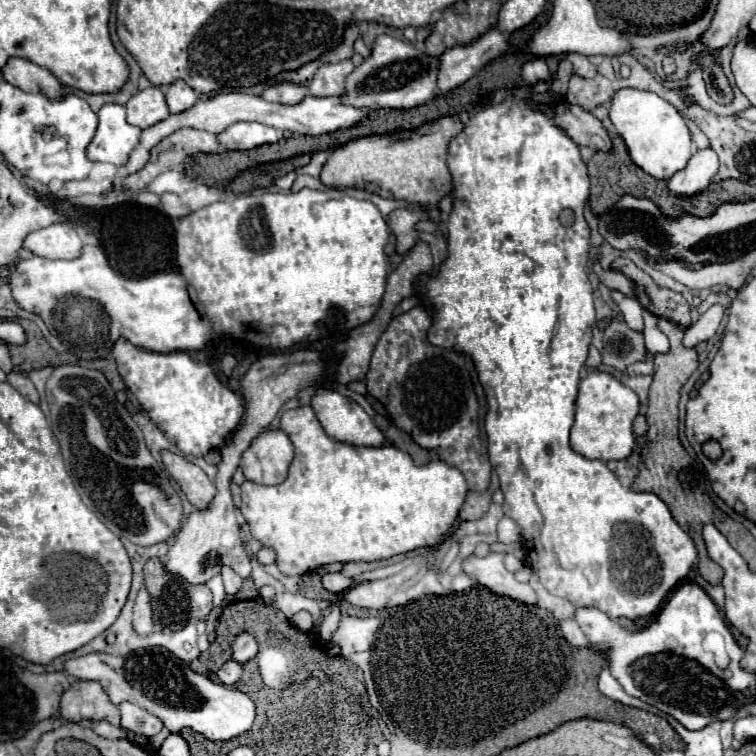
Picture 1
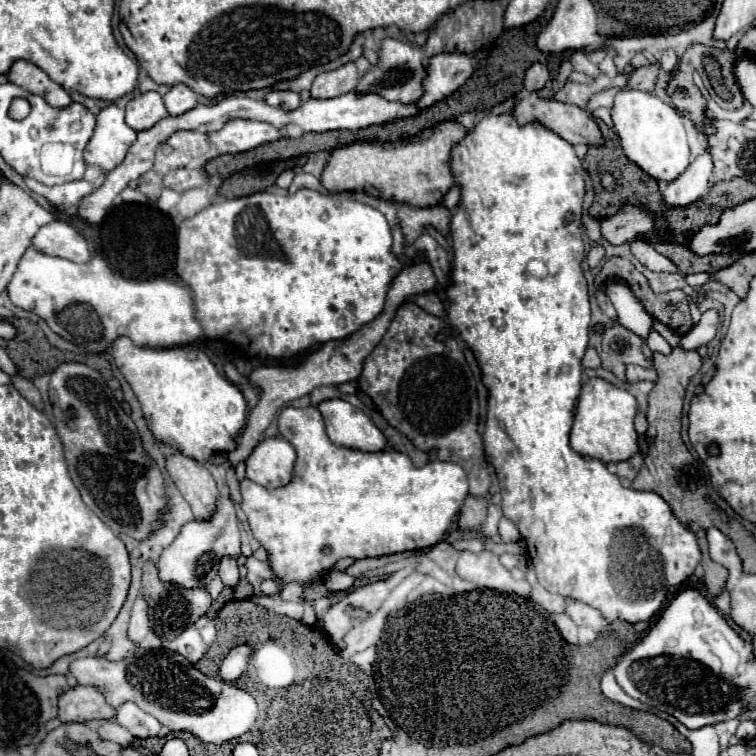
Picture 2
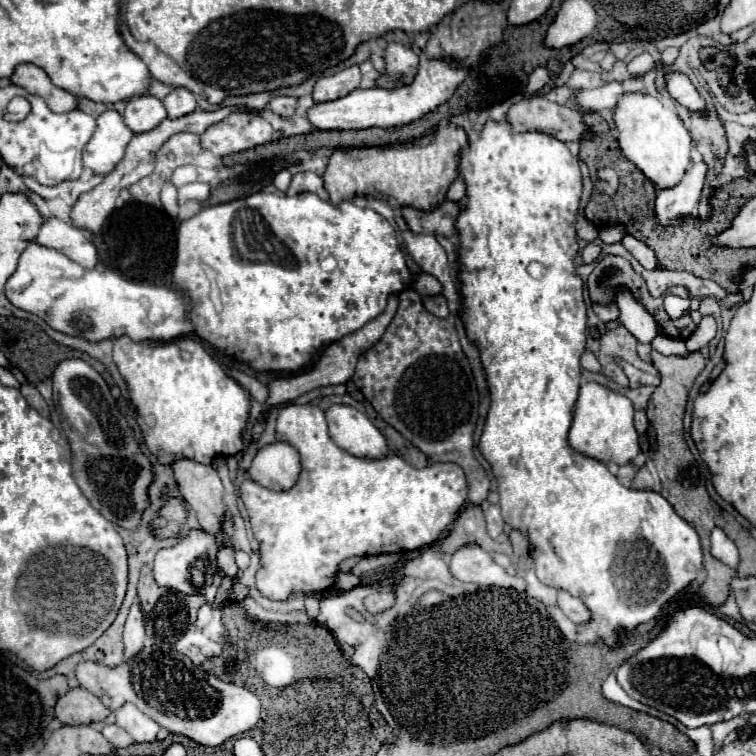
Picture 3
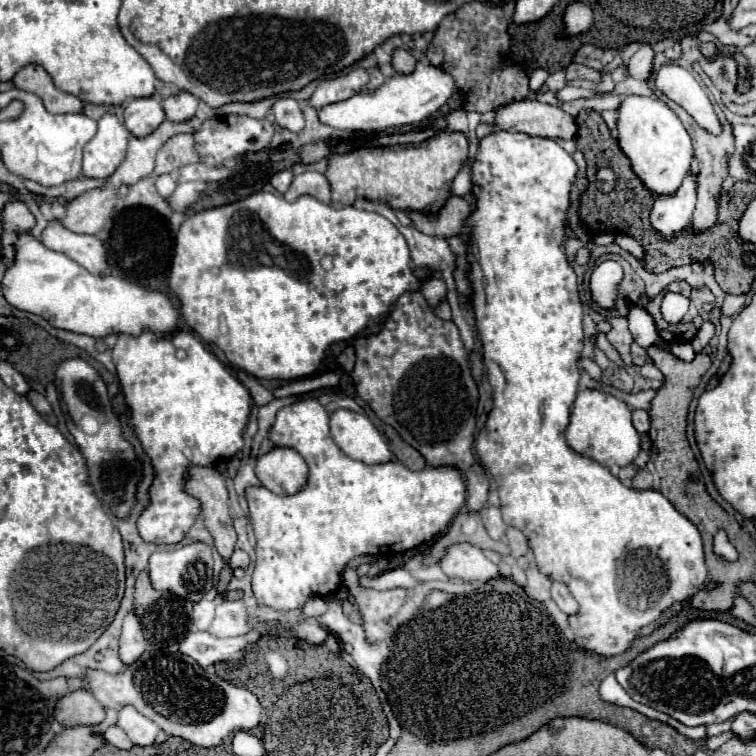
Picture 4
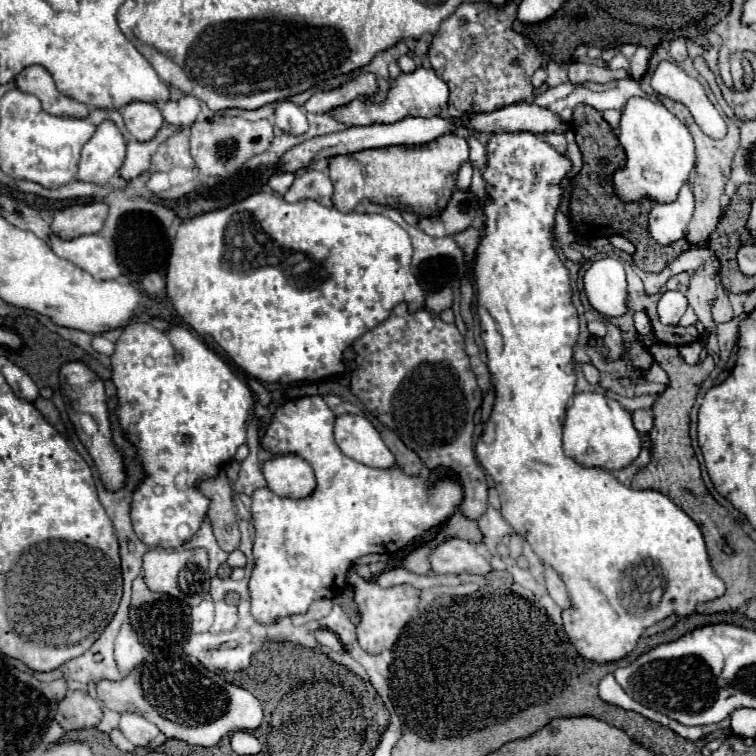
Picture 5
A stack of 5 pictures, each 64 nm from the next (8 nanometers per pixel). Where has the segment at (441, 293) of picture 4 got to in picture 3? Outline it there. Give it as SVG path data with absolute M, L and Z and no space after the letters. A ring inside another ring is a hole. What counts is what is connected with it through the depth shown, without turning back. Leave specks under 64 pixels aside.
M430 274L416 276L414 282L412 282L412 288L416 292L420 292L422 296L436 296L436 294L442 292L442 284L434 276L430 276Z

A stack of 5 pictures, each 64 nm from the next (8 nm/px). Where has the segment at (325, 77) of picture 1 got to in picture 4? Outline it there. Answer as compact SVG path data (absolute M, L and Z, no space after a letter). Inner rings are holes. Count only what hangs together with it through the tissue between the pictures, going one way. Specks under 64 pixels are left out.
M352 68L348 74L338 76L334 80L324 80L318 84L316 92L312 94L312 98L308 100L308 104L316 110L334 104L334 102L342 102L348 100L350 96L358 94L366 84L368 84L370 76L366 70L362 68Z

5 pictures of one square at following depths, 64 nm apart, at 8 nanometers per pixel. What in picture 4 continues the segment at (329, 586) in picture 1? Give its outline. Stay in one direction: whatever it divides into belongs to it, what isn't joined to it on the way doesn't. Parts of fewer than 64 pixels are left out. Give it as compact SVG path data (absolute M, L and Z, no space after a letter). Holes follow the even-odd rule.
M396 568L396 570L388 570L380 576L362 576L360 578L362 586L368 586L368 588L376 588L376 590L388 590L388 588L414 588L418 584L422 584L418 578L414 578L412 574L408 574L404 568Z

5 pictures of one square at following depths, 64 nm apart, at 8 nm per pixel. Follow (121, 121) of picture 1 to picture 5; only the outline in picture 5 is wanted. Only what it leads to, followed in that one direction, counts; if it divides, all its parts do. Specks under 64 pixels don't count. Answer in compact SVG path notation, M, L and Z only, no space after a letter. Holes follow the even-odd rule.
M102 122L96 134L84 144L76 178L80 182L108 184L124 162L126 144L120 130L112 122Z

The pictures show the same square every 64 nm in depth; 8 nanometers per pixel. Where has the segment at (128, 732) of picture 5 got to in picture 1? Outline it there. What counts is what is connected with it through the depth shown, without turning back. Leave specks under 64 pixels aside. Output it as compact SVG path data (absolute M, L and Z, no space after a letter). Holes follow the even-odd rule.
M122 702L120 704L120 726L134 732L134 734L142 734L146 738L156 736L162 730L162 722L160 718L148 714L146 710L142 710L140 706L132 704L132 702Z

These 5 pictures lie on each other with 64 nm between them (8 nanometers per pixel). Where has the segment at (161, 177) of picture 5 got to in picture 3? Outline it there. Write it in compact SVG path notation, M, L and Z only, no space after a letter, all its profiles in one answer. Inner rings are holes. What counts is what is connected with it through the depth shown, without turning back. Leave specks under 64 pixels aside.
M166 180L164 186L162 186L162 204L164 204L164 208L166 208L166 212L168 212L170 216L176 216L176 214L178 214L176 186L174 186L170 180Z

